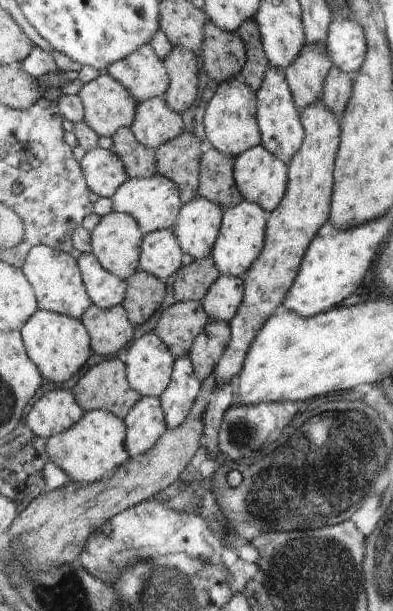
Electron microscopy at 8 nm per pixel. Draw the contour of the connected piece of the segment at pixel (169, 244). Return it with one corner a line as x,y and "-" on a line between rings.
161,229
143,236
138,269
164,282
186,261
173,230

